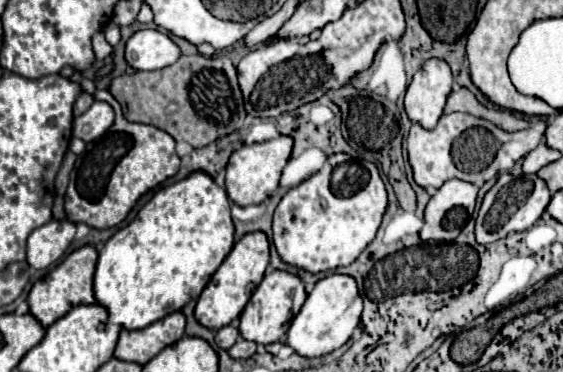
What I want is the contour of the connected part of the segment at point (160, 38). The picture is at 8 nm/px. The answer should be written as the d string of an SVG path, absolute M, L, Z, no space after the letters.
M138 30L126 44L126 62L136 70L160 70L180 58L180 48L160 30Z

